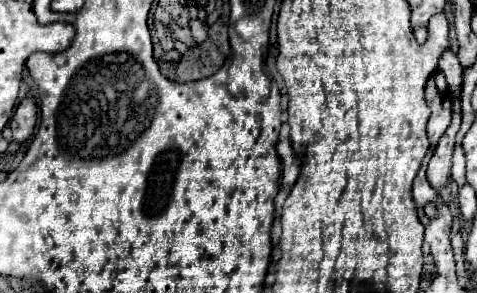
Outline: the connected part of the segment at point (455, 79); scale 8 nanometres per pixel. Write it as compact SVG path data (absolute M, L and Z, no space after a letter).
M445 51L439 63L439 71L445 73L447 85L451 91L459 91L461 89L461 63L457 59L457 55L453 55L451 51Z

